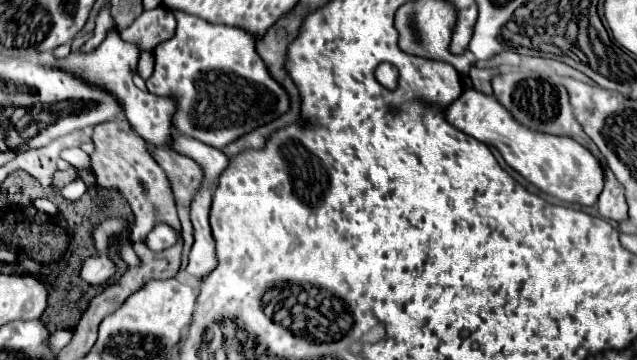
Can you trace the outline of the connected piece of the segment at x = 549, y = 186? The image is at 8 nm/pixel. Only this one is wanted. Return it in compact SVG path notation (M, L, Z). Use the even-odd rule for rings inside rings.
M474 89L464 91L456 101L452 101L444 117L448 123L452 123L456 129L468 133L470 137L496 147L504 161L516 169L526 181L536 185L540 191L568 203L578 203L584 207L592 207L598 201L598 195L602 193L604 179L602 179L602 167L598 159L584 147L578 147L574 139L568 137L556 137L556 135L544 135L528 131L526 127L520 127L508 111L496 103L496 99L486 97Z

